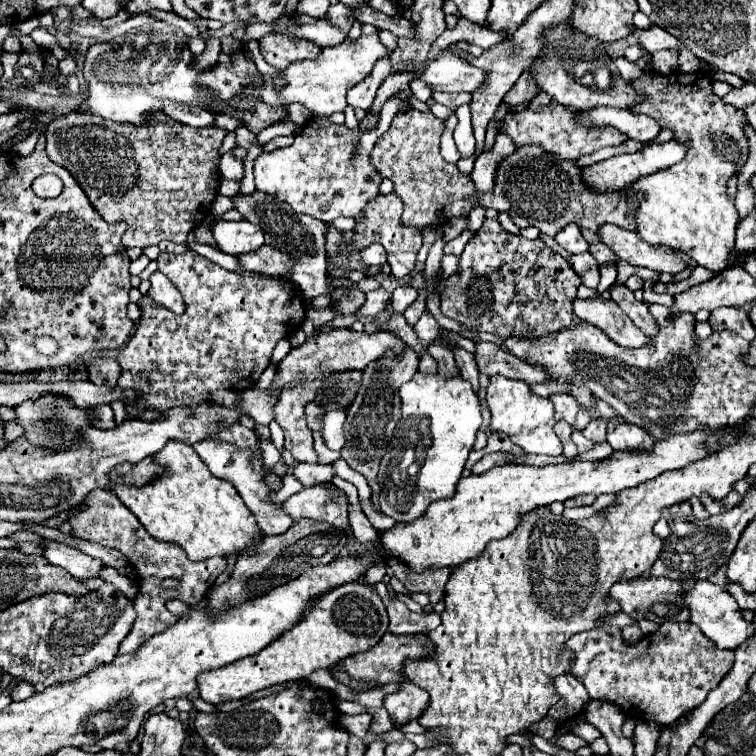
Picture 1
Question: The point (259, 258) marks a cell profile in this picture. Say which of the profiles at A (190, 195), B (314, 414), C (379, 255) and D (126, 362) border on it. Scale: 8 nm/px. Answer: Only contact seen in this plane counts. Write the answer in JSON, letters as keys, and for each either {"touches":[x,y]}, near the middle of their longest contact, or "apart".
{"A":"apart","B":"apart","C":"apart","D":{"touches":[275,276]}}

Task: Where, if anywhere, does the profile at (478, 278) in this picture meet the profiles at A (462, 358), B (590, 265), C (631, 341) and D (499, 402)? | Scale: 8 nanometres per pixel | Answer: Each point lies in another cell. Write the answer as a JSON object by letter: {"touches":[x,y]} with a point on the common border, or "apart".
{"A":"apart","B":{"touches":[574,271]},"C":{"touches":[572,307]},"D":"apart"}

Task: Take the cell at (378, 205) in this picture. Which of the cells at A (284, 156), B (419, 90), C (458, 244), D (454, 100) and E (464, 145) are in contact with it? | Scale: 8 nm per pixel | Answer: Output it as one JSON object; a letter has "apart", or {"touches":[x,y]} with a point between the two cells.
{"A":{"touches":[365,204]},"B":"apart","C":"apart","D":"apart","E":"apart"}

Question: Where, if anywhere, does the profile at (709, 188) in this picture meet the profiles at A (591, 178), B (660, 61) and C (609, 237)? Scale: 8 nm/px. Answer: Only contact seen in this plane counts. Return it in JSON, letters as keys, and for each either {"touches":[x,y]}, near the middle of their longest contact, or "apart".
{"A":{"touches":[664,167]},"B":{"touches":[662,73]},"C":{"touches":[659,245]}}

